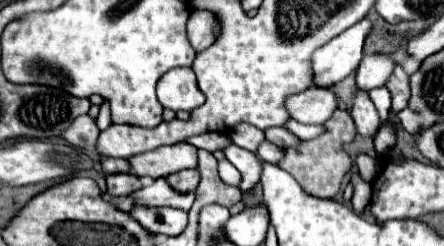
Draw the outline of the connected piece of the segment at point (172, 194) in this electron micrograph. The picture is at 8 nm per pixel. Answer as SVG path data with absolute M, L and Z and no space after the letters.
M159 177L155 179L149 187L143 187L139 189L137 193L125 197L125 199L117 199L113 201L119 209L123 211L129 211L133 203L139 203L139 205L151 205L151 207L175 207L175 209L183 209L183 211L189 211L191 205L195 201L195 193L179 193L179 191L173 191L173 187L167 183L167 179Z

